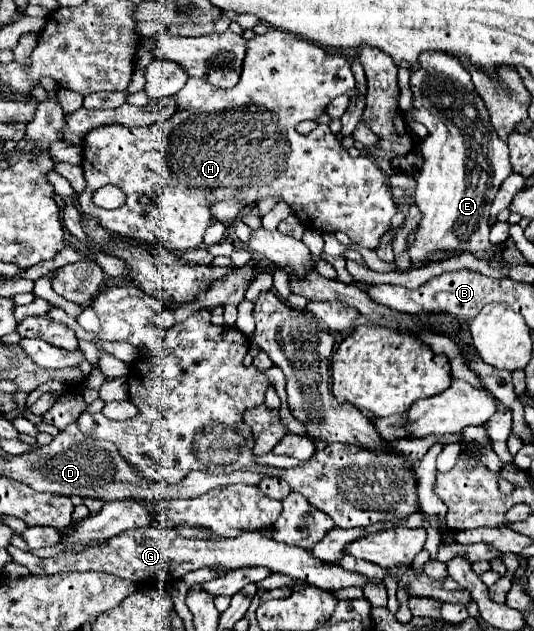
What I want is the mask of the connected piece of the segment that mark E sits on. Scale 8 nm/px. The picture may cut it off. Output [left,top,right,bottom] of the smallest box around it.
[408,54,512,266]

